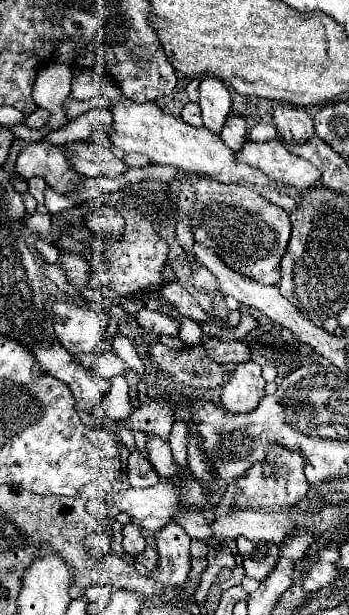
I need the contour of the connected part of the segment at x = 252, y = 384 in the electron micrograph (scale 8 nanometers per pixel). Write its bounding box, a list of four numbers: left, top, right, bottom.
[221,361,265,413]

